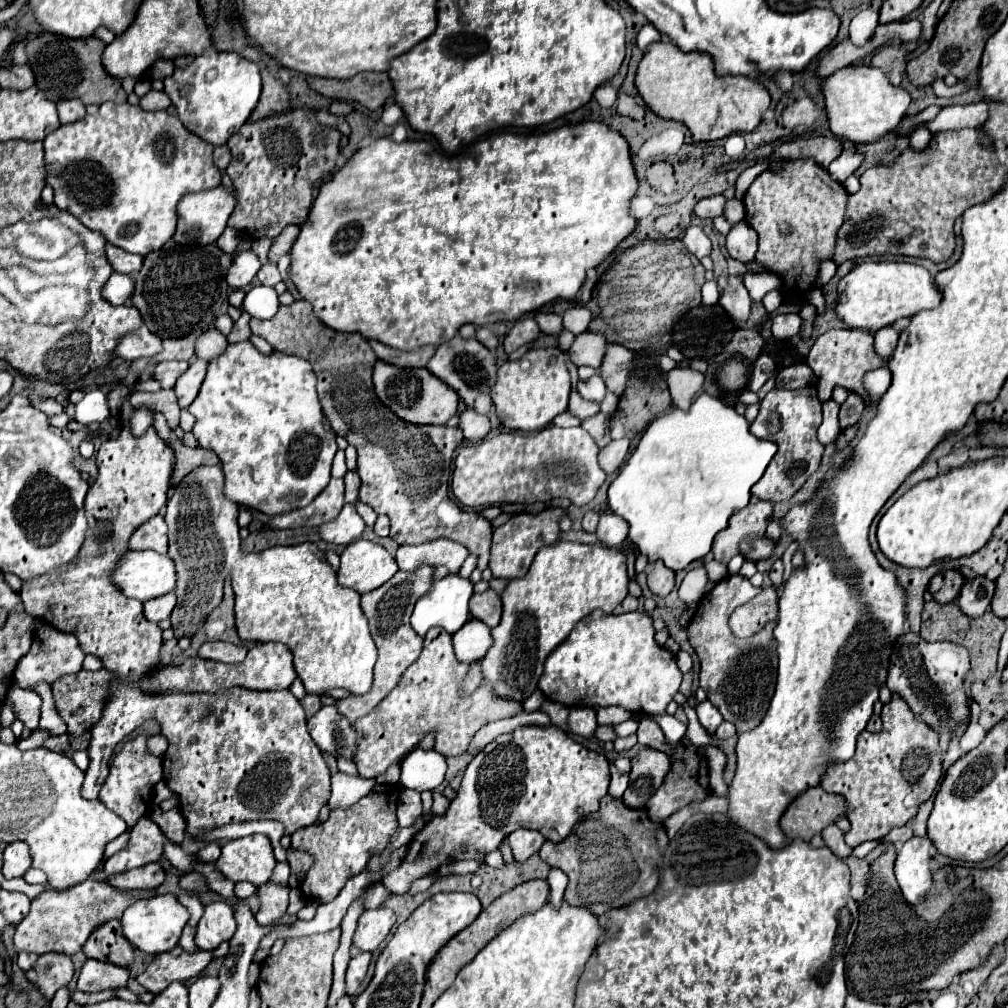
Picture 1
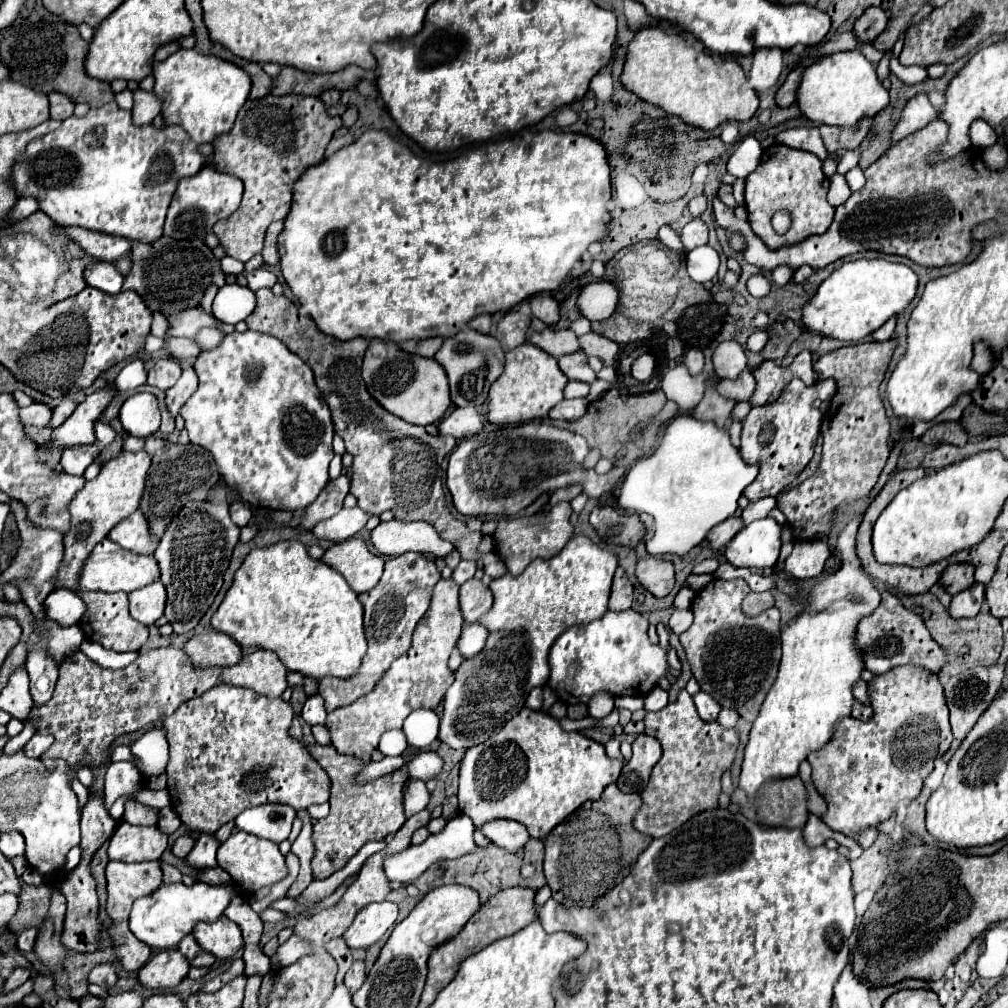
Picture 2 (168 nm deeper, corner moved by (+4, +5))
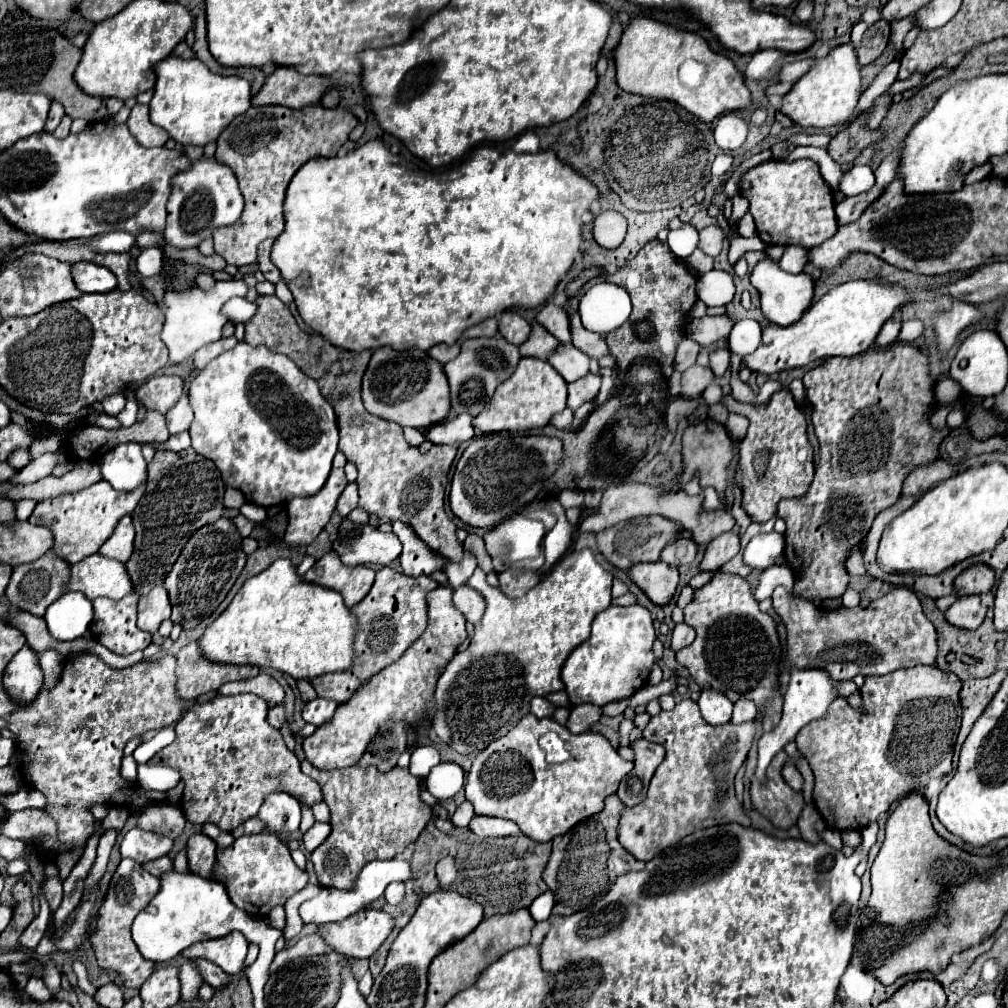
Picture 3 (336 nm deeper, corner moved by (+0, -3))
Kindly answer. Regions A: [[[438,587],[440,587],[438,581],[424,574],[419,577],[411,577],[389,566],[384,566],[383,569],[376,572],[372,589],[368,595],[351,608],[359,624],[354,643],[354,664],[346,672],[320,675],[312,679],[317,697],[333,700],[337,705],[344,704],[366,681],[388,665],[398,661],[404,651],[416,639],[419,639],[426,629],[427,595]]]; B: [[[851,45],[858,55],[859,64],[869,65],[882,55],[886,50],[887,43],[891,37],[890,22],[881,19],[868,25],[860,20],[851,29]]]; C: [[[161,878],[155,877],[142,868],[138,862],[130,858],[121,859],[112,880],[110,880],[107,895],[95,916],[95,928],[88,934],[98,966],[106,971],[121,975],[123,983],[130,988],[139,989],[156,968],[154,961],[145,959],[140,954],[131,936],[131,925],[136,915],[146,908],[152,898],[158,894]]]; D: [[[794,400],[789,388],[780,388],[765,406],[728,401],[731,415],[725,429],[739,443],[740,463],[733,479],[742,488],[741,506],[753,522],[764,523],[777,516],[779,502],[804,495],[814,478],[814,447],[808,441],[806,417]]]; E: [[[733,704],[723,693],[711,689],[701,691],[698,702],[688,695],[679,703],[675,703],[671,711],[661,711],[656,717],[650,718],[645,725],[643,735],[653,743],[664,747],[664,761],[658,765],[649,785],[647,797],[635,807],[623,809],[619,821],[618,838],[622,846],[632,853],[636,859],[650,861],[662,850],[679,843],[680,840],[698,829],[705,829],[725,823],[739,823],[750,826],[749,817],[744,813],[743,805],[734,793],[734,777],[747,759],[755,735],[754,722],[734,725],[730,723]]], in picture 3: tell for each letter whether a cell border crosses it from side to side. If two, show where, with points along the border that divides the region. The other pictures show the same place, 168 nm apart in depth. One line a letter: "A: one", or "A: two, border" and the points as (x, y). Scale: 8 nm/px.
A: one
B: one
C: one
D: two, border (731, 413), (738, 412), (743, 414), (749, 421), (745, 435), (738, 442)
E: two, border (697, 703), (699, 713), (709, 724), (716, 725), (729, 722)

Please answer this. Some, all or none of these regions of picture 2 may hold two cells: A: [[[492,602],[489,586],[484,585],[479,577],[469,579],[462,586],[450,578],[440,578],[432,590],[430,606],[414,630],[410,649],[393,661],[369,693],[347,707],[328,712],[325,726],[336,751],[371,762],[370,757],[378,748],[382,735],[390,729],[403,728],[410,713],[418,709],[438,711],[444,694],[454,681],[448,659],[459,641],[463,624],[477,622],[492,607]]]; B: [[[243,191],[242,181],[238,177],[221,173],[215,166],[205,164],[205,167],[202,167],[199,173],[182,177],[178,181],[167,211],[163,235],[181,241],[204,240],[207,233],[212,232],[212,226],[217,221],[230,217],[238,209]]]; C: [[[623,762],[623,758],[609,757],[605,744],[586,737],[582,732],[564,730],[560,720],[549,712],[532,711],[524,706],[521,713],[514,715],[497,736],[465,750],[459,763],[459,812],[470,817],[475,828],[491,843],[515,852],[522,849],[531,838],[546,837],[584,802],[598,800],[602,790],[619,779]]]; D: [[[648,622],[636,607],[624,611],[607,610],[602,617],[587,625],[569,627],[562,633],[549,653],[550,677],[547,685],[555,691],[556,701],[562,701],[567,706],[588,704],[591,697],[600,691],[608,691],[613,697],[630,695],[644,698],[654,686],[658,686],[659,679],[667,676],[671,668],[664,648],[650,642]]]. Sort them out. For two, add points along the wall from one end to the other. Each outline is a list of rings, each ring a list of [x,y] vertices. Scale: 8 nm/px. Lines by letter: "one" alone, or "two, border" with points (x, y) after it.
A: two, border (459, 586), (458, 602), (461, 615), (465, 621)
B: one
C: two, border (476, 828), (487, 819), (512, 818), (517, 820), (526, 829), (530, 838)
D: one

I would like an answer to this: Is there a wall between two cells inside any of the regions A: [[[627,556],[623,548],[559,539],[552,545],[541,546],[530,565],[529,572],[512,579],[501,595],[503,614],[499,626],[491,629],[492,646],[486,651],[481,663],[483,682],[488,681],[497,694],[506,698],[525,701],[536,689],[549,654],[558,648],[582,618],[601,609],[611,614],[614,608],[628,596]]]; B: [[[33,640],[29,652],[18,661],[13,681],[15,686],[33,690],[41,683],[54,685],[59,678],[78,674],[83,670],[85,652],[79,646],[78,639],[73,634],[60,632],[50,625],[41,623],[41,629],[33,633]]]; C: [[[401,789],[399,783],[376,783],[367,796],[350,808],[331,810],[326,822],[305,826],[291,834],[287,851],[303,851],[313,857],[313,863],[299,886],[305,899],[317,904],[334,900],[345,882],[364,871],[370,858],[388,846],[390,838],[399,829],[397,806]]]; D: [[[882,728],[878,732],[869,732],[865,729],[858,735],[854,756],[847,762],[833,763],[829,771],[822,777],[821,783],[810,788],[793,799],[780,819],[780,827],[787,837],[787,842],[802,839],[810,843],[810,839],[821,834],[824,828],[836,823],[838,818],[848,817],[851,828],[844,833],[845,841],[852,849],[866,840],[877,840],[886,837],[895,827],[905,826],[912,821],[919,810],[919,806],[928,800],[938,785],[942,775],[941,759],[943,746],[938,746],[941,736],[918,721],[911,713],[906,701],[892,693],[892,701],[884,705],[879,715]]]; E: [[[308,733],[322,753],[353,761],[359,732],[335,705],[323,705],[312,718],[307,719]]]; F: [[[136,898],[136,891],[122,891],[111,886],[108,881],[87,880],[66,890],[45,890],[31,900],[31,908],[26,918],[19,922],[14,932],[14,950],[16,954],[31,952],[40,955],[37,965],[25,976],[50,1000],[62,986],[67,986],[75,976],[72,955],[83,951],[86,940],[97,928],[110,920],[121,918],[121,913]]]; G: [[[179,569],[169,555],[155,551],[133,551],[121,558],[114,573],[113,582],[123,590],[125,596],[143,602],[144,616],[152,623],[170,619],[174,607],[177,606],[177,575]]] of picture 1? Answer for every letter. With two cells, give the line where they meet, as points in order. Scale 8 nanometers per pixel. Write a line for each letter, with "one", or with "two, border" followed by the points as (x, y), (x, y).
A: one
B: one
C: one
D: two, border (818, 785), (830, 792), (839, 793), (846, 800), (850, 807), (848, 816)
E: one
F: two, border (40, 955), (47, 952), (60, 952), (71, 956)
G: two, border (174, 592), (170, 591), (157, 595), (143, 603)

